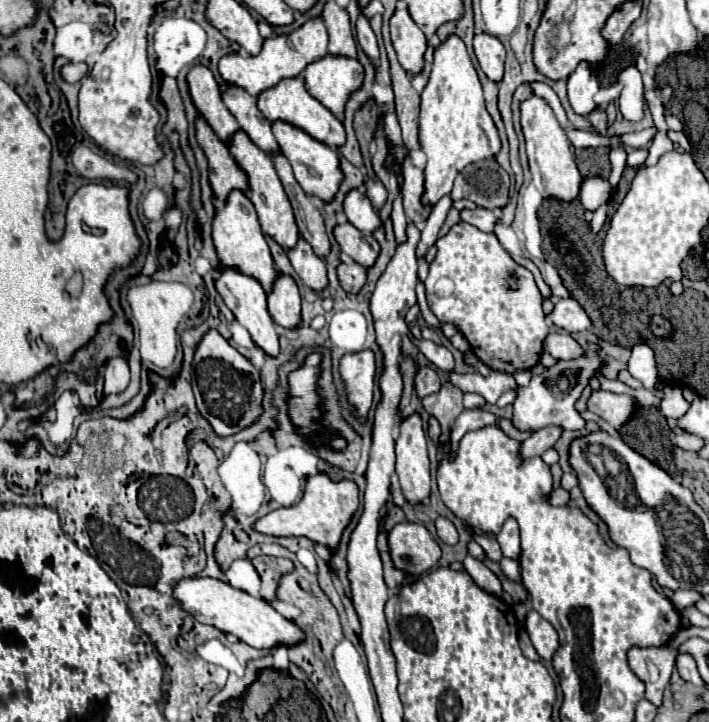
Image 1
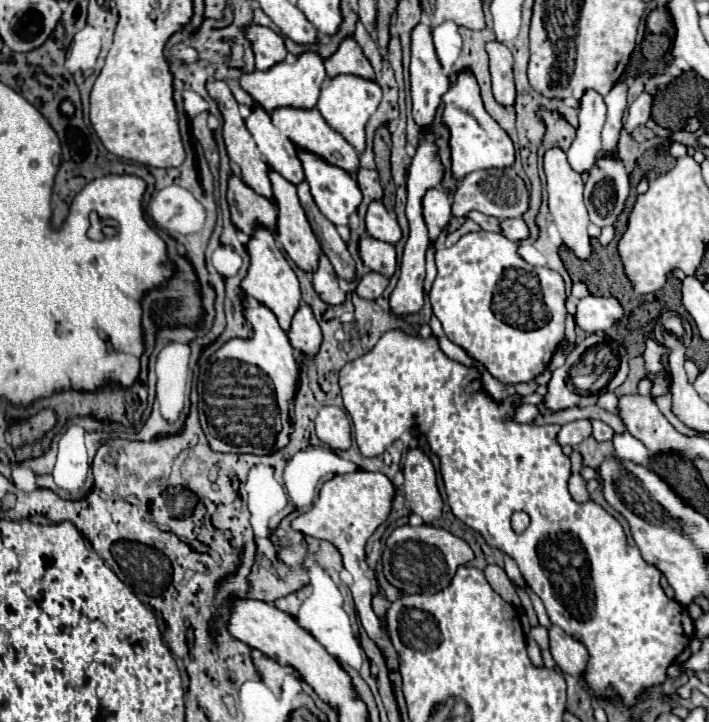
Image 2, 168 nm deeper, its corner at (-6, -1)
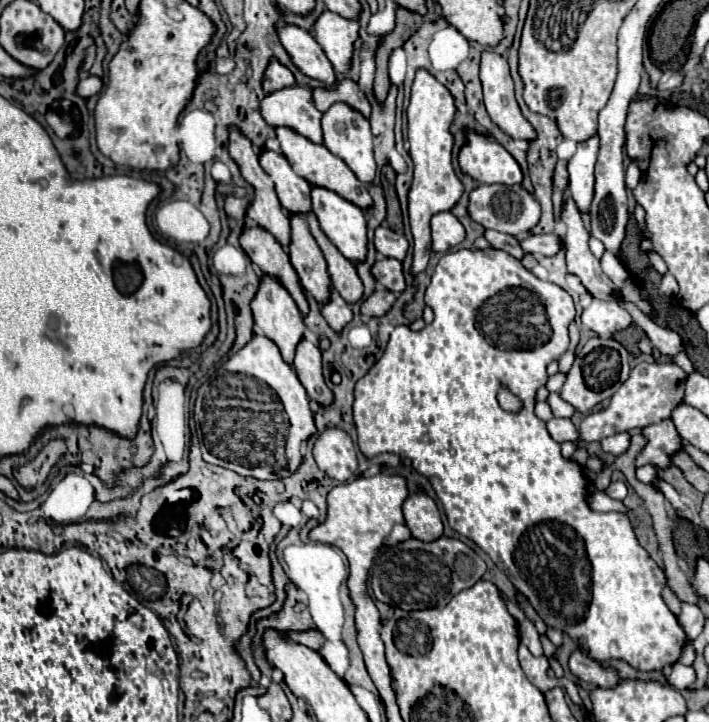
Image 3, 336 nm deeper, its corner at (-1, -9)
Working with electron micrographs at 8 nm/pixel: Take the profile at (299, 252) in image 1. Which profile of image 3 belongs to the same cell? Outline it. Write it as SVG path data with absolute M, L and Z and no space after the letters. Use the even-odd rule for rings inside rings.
M330 288L330 300L320 306L320 312L332 330L342 330L352 320L350 304L346 300L342 300L342 296L338 294L336 288Z

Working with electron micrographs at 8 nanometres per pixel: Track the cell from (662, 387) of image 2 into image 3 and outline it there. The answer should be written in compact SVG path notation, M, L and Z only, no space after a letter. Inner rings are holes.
M674 362L668 364L638 364L630 378L618 388L618 392L612 396L610 406L602 412L588 414L580 428L578 428L578 440L580 442L598 442L606 436L626 432L630 428L644 428L646 424L660 422L664 418L670 418L670 412L674 406L682 402L686 374L682 368L678 368Z

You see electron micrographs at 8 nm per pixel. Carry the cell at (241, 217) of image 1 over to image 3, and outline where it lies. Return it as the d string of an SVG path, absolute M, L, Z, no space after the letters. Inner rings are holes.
M262 274L260 284L258 284L258 292L256 292L256 296L252 298L252 302L250 302L250 308L252 308L252 314L254 314L254 322L258 324L258 328L262 330L262 334L268 336L268 338L280 348L282 358L284 358L288 364L292 364L296 344L298 344L298 340L304 336L306 326L304 326L304 322L302 322L302 312L300 312L300 308L294 304L294 298L290 296L290 292L286 292L286 288L282 286L282 282L280 282L276 276Z

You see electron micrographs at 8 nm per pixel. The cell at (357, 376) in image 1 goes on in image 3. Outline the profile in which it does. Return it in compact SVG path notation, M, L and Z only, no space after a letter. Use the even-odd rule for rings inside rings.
M462 248L456 252L448 252L440 258L440 262L436 264L434 276L426 288L424 300L434 310L434 322L430 326L426 326L422 332L412 332L407 325L396 326L394 332L390 334L390 340L388 340L388 346L386 346L382 358L356 382L352 416L354 416L354 424L356 424L356 432L358 432L360 452L366 458L374 458L374 456L384 454L384 452L408 456L412 460L414 468L432 482L436 496L440 498L440 502L444 506L450 528L456 530L458 534L474 540L492 558L492 562L502 572L508 574L510 582L516 586L516 590L522 596L528 598L528 602L540 614L544 624L548 628L556 628L560 632L566 632L592 660L604 662L610 658L618 658L618 660L624 660L632 668L638 668L642 672L664 670L672 662L678 662L682 648L686 644L686 634L684 634L682 626L678 624L676 616L668 610L668 606L664 604L664 600L660 596L662 588L666 586L664 570L638 544L638 540L632 532L632 524L630 524L626 514L622 514L622 512L600 514L600 512L590 510L590 506L586 502L588 480L586 480L582 468L576 462L562 458L560 444L556 440L552 440L552 436L546 430L546 424L540 418L536 418L536 414L534 414L534 394L548 380L546 366L552 360L560 358L568 350L568 344L570 344L568 324L574 320L574 304L572 304L570 294L552 282L544 282L544 280L536 278L530 270L526 270L520 264L520 260L516 260L512 254L508 254L504 250L496 250L496 248L466 250L466 248ZM526 338L536 338L540 342L536 348L526 348ZM500 388L508 388L514 396L518 396L522 400L520 412L506 412L500 408L498 398L496 398Z

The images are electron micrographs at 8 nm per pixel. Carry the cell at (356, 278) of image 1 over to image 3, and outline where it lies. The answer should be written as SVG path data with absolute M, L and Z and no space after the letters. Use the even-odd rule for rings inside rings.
M378 286L378 288L374 290L374 294L368 296L368 298L362 302L360 312L362 312L364 318L382 316L382 314L386 314L386 312L390 310L390 306L394 304L394 300L396 300L396 296L394 296L390 290Z

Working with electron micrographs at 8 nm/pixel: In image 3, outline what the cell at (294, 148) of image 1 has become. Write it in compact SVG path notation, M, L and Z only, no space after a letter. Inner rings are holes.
M312 186L312 210L318 216L320 228L324 234L334 242L334 246L348 258L348 260L364 260L366 258L366 216L364 210L352 204L350 200L344 200L332 190Z

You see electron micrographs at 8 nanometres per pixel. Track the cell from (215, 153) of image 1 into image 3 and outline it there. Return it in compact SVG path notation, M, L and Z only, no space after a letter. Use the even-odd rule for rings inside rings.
M244 226L240 234L240 246L248 254L248 258L260 266L264 274L274 274L282 282L282 286L292 294L302 314L308 312L308 302L302 294L302 286L298 276L288 260L284 246L262 226Z

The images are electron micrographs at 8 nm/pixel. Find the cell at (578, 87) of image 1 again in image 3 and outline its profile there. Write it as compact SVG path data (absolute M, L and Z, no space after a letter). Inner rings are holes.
M590 136L578 142L574 156L568 160L568 190L582 212L590 208L590 196L594 192L594 164L598 154L598 136Z

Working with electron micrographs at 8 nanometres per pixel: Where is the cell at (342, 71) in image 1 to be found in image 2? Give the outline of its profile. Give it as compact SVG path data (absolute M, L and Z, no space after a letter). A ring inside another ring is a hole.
M341 74L337 78L327 80L327 86L321 88L317 110L321 112L323 120L357 150L357 154L363 154L363 150L365 150L365 124L371 118L371 114L377 110L379 102L381 102L379 84L357 78L357 76Z

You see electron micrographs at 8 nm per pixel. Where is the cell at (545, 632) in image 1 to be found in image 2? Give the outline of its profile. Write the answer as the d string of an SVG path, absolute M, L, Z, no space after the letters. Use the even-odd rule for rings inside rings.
M551 626L549 636L551 636L551 654L557 660L557 666L565 674L581 676L589 660L587 648L573 636L567 636L559 626Z

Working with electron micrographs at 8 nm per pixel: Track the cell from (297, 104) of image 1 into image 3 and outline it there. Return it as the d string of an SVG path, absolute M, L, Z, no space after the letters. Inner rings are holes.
M278 126L278 128L276 128L276 138L278 138L278 142L280 142L282 154L286 156L286 160L288 160L290 166L294 168L294 172L296 172L298 176L302 176L304 180L308 180L312 186L322 186L322 188L334 190L336 194L340 194L342 198L354 202L356 206L360 206L360 208L364 208L364 210L366 210L368 206L372 206L372 198L370 198L366 186L354 176L354 172L348 168L348 164L346 164L342 158L334 156L324 144L314 144L312 140L304 138L302 134L298 134L296 130L286 128L286 126Z

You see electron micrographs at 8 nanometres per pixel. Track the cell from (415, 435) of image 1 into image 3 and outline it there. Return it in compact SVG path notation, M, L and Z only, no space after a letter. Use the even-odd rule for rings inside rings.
M420 488L418 492L408 494L406 502L402 504L406 526L410 528L412 536L430 542L442 536L442 520L436 502Z

